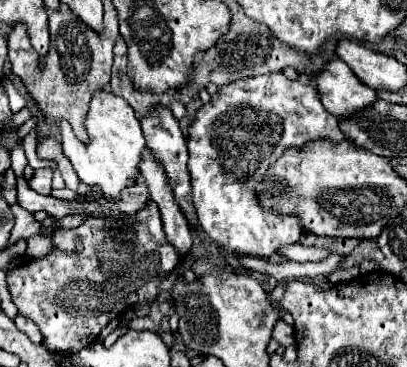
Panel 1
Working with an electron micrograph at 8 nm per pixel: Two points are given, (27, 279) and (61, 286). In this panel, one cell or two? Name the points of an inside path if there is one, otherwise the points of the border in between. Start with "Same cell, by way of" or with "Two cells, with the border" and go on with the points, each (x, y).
Same cell, by way of (29, 283)

